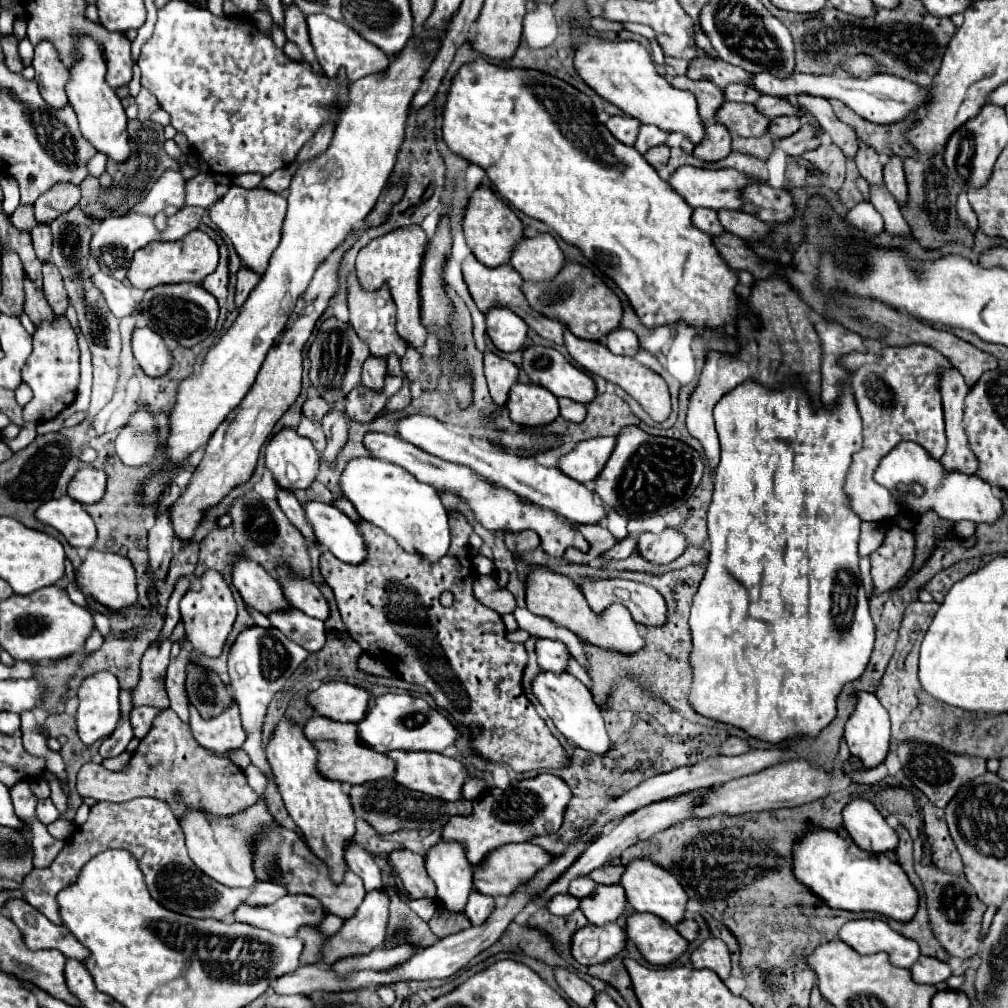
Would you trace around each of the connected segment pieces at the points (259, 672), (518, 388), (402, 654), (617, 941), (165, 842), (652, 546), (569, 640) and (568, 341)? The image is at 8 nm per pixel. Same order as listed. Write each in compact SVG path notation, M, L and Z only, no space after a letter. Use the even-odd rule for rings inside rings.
M249 627L245 629L235 645L231 647L229 653L229 677L233 685L233 697L239 703L241 709L241 721L243 727L247 729L247 741L243 743L243 751L249 753L251 763L259 767L259 771L267 777L273 779L271 767L265 759L265 753L261 749L261 733L263 733L263 719L267 715L269 701L273 695L285 685L285 681L291 677L291 673L309 657L309 651L299 647L297 643L289 641L281 631L277 629L263 629L263 627Z
M515 383L509 391L507 409L511 419L525 427L547 425L559 415L557 397L545 387L533 383Z
M451 515L449 525L449 553L443 559L431 563L419 555L403 551L383 529L361 521L359 527L363 535L367 535L367 563L347 565L335 559L331 551L323 551L321 575L333 589L341 619L347 625L351 637L361 645L361 649L369 657L381 661L387 669L397 673L403 681L425 687L439 709L447 711L459 725L471 731L473 753L491 763L507 763L517 773L535 769L561 769L569 763L569 757L523 693L523 671L527 665L525 645L507 641L507 629L501 615L481 605L473 597L471 585L477 577L477 569L469 557L469 535L473 533L473 529L459 515ZM443 591L451 591L455 597L453 605L447 609L439 603L439 595Z
M605 923L603 927L585 925L571 937L571 955L585 967L605 963L607 959L623 951L625 939L625 931L615 923Z
M137 797L125 803L107 803L101 801L91 807L89 819L85 825L77 827L73 837L67 839L65 847L57 855L57 859L47 869L33 869L25 881L25 893L23 899L33 905L37 911L41 911L51 923L63 925L63 919L59 919L59 909L55 903L55 895L75 883L79 877L81 867L93 859L97 853L107 849L125 849L131 851L131 855L137 859L139 869L143 869L145 885L149 895L169 911L189 915L189 917L213 917L213 919L225 919L239 907L239 903L251 893L249 889L231 889L225 885L219 885L205 873L201 873L195 865L191 867L191 859L187 855L183 829L179 827L175 815L171 813L169 805L165 801L153 799L153 797Z
M665 529L663 533L641 533L637 537L637 555L653 565L667 565L685 551L685 537L677 529Z
M515 609L513 611L513 617L519 625L519 629L525 629L529 635L535 635L535 637L551 637L551 639L559 639L563 641L571 655L577 659L577 663L583 667L583 669L589 669L589 663L587 663L587 655L585 655L585 649L581 645L581 639L577 635L573 635L569 629L565 627L557 627L553 621L549 621L547 617L539 617L539 615L533 615L529 609Z
M565 331L565 347L569 351L569 355L589 373L603 377L605 381L621 387L623 391L627 391L635 401L639 401L639 405L643 407L645 413L649 413L649 417L653 417L655 423L661 423L669 417L671 413L671 397L669 397L669 387L665 383L665 379L655 373L653 369L641 365L639 361L635 361L633 357L619 357L613 355L605 345L597 343L597 341L583 341L575 335L571 335L571 331Z

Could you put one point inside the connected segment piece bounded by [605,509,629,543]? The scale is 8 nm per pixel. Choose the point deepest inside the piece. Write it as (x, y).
(617, 527)

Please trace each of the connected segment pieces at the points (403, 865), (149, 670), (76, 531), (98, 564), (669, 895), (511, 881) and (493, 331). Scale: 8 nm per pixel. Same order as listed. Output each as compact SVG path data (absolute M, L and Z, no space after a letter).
M397 849L389 855L389 865L409 899L435 899L435 883L425 871L425 859L409 849Z
M171 639L155 643L145 651L141 659L141 681L131 693L133 707L141 705L159 709L169 707L169 697L165 691L165 683L161 679L169 665L169 651L171 651Z
M59 497L43 503L35 515L41 523L57 529L71 547L91 547L97 539L97 529L81 503L71 497Z
M89 549L83 563L75 569L75 585L83 595L95 599L97 603L105 605L111 611L125 609L137 601L135 571L133 571L131 563L127 563L127 559L123 559L121 555L115 555L115 553L103 553L103 551Z
M643 857L629 861L629 865L625 867L625 873L621 877L621 885L625 889L627 903L633 907L633 911L653 913L671 925L677 925L683 919L685 905L687 905L687 893L681 887L681 883L667 869L659 867L657 863L651 863L649 859L643 859Z
M511 843L511 845L503 845L497 847L497 851L491 851L475 869L473 875L473 883L475 889L483 895L491 895L491 897L499 897L499 895L511 895L511 891L515 891L521 883L525 883L527 879L531 879L531 875L535 875L543 865L547 865L553 857L549 853L545 853L543 847L533 845L533 843Z
M493 307L487 311L485 325L491 343L505 353L521 349L529 329L527 323L523 323L523 319L519 319L513 311L507 311L507 307Z

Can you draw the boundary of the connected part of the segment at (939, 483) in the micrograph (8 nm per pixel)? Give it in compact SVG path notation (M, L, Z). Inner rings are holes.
M903 441L899 443L889 455L885 455L877 467L879 471L875 471L875 481L881 483L883 487L887 487L889 491L895 491L897 483L913 483L919 481L925 487L925 495L923 497L913 497L907 495L905 497L905 505L907 511L915 513L915 515L923 515L925 511L933 509L937 511L937 515L941 519L949 519L949 521L975 521L975 523L995 523L1001 515L1003 515L1003 501L993 495L993 489L989 483L985 483L983 479L979 479L977 475L963 475L963 473L947 473L943 471L943 465L939 461L935 461L921 445L911 443L911 441Z

